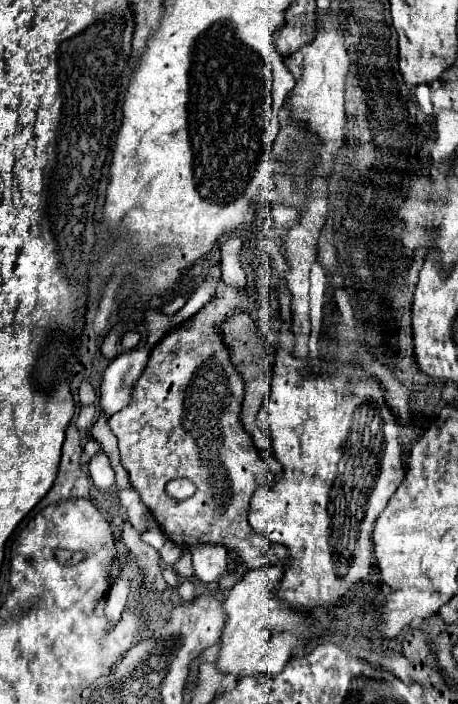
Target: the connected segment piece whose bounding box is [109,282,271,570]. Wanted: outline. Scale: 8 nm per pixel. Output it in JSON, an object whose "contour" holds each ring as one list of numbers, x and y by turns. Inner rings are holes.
{"contour":[[219,282,215,298,203,310,199,310,193,318,189,318,185,324,169,332,153,346,147,368,133,384,131,402,121,412,109,418,109,428,119,440,121,464,129,472,129,482,155,516,167,540,183,548,191,548,197,544,221,544,227,548,229,554,237,556,239,562,249,570,271,564,265,554,267,548,271,548,271,544,259,534,255,534,247,522,251,496,259,486,271,482,271,472,269,466,261,460,259,452,255,450,251,436,243,430,239,422,245,394,243,380,229,360,223,336,217,328,231,314,251,312,251,308,253,298,249,298,247,292,235,292,225,282],[175,478,191,480,197,488,195,494,185,500,171,498,165,492,165,486,169,480]]}

